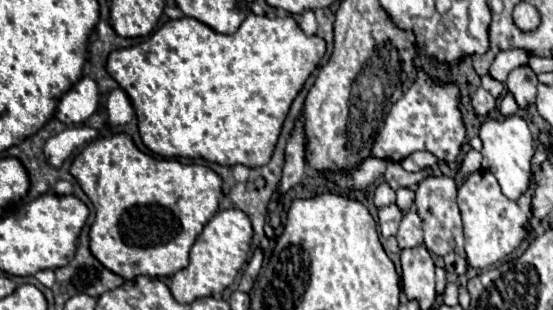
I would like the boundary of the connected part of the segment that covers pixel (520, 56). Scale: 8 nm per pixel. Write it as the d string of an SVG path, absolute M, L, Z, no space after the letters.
M510 48L510 50L504 50L500 52L492 66L490 66L490 76L500 80L500 82L506 82L508 78L508 72L520 64L526 64L528 62L528 52L524 48Z

